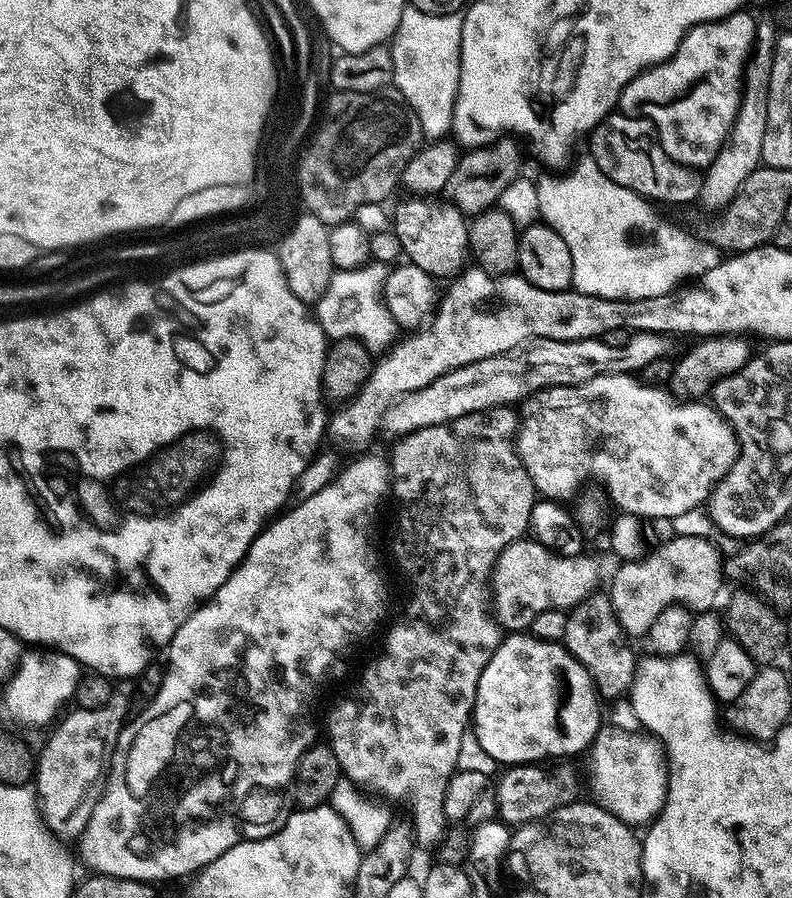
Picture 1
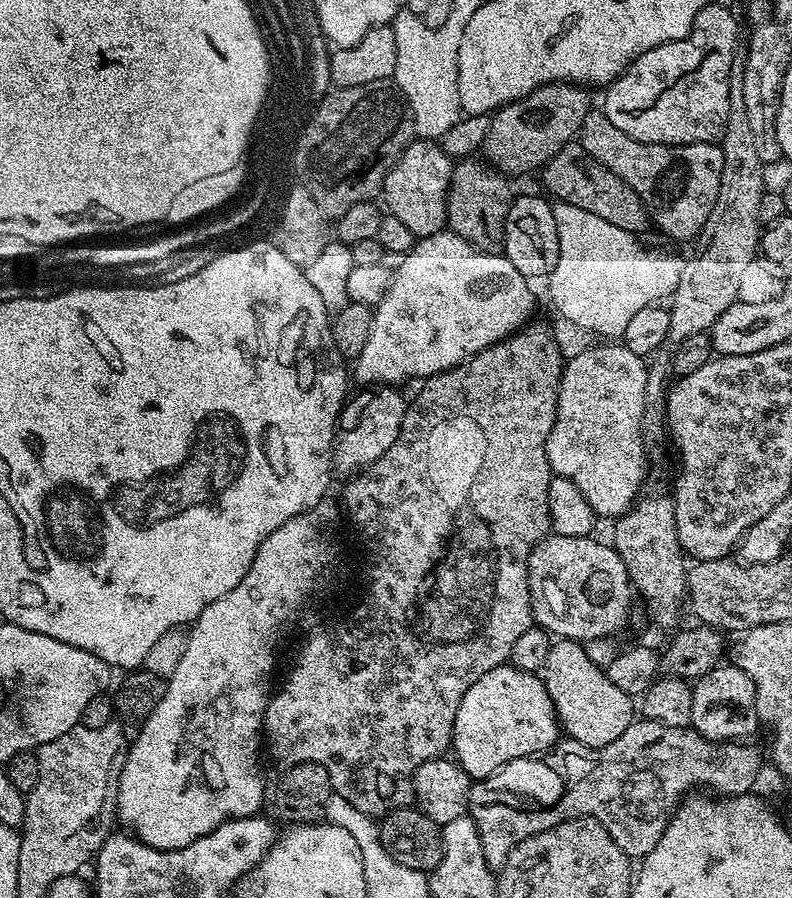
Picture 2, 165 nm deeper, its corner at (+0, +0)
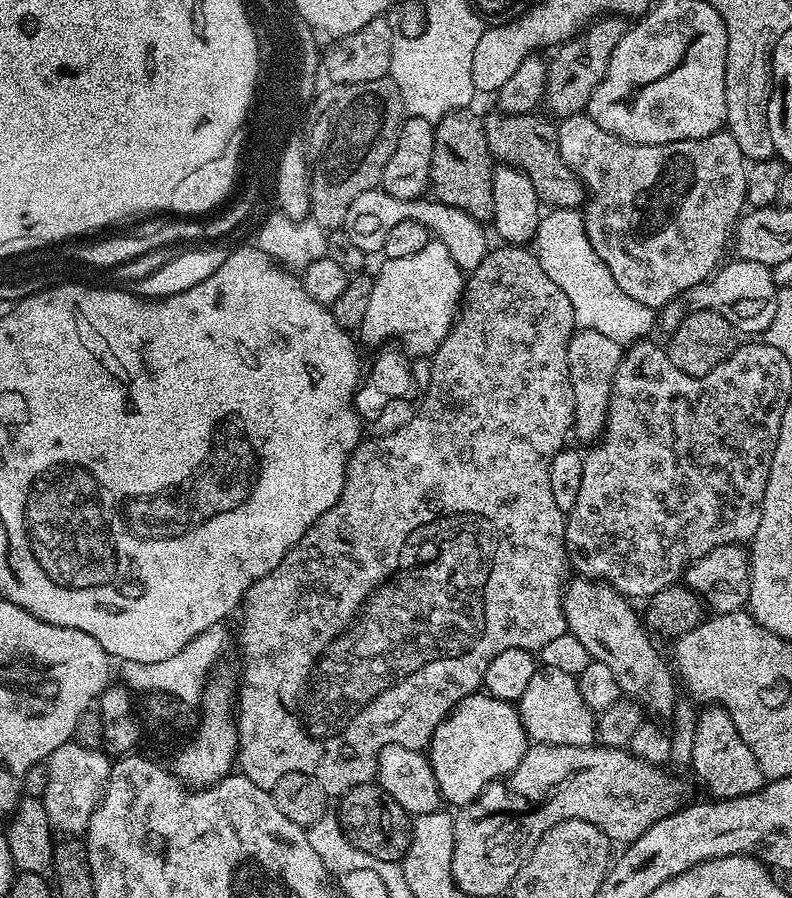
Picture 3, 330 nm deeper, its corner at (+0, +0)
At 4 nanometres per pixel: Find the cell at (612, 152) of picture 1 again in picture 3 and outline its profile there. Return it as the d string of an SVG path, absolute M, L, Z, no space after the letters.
M581 114L563 117L559 121L556 133L558 134L558 150L562 154L562 158L566 158L566 164L574 170L574 174L578 174L583 180L587 195L590 197L582 208L582 212L584 212L582 226L590 238L590 244L594 246L598 258L602 258L602 262L606 262L606 270L610 270L614 282L618 282L618 286L627 296L634 298L634 302L642 302L642 306L659 310L666 302L678 298L678 294L690 290L690 286L703 284L715 273L721 263L720 255L723 254L727 244L729 247L730 237L745 211L747 198L749 165L745 161L742 150L738 150L738 142L734 142L734 138L727 130L721 130L712 136L697 140L679 140L669 144L631 144L629 140L624 140L621 136L615 136L602 130L602 126L598 126L598 122L591 120L587 114Z

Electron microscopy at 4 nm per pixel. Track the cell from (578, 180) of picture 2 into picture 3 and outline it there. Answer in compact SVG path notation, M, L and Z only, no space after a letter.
M492 110L488 117L483 117L483 126L486 136L486 146L492 155L493 161L504 166L517 168L526 178L530 178L530 183L534 185L535 194L538 195L541 205L545 207L554 206L556 208L581 207L586 200L586 189L583 180L574 170L566 164L566 158L558 150L558 134L553 125L548 125L539 114L524 116L509 116L499 110Z

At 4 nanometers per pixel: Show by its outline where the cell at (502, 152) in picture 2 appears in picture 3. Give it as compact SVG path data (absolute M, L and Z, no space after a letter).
M608 14L593 20L579 35L564 41L555 49L556 57L547 63L548 80L545 82L544 100L556 118L578 116L587 109L594 90L600 85L602 78L606 78L614 46L618 46L625 31L625 17Z

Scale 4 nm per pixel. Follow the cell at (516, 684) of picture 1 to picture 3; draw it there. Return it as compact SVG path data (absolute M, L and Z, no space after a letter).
M477 690L462 698L438 730L434 730L426 755L432 764L441 797L455 806L467 806L481 792L524 763L529 747L530 741L520 721L517 705Z

